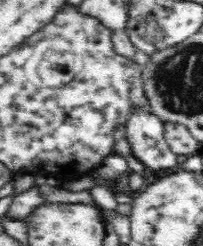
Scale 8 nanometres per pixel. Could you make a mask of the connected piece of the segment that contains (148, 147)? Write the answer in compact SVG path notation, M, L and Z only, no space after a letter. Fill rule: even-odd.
M136 109L132 111L124 132L131 152L146 164L149 170L176 168L177 155L172 152L165 140L164 126L158 116Z

